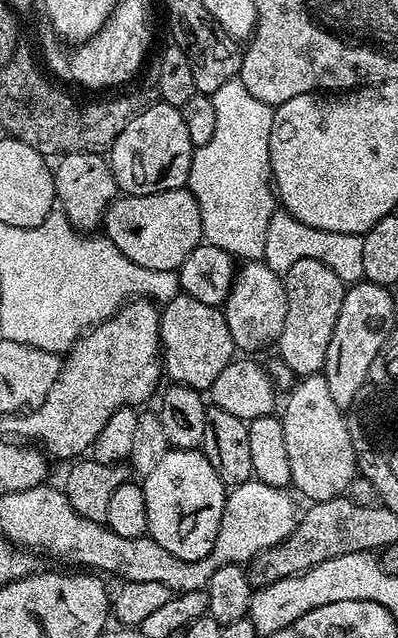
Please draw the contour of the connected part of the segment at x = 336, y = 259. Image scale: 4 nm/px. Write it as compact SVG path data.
M277 209L271 217L267 230L267 245L263 262L271 270L284 273L295 265L295 261L323 261L327 269L335 269L335 277L339 277L346 285L360 283L365 279L363 273L363 235L351 233L331 233L327 229L315 229L311 225L303 225L294 215L284 209Z

